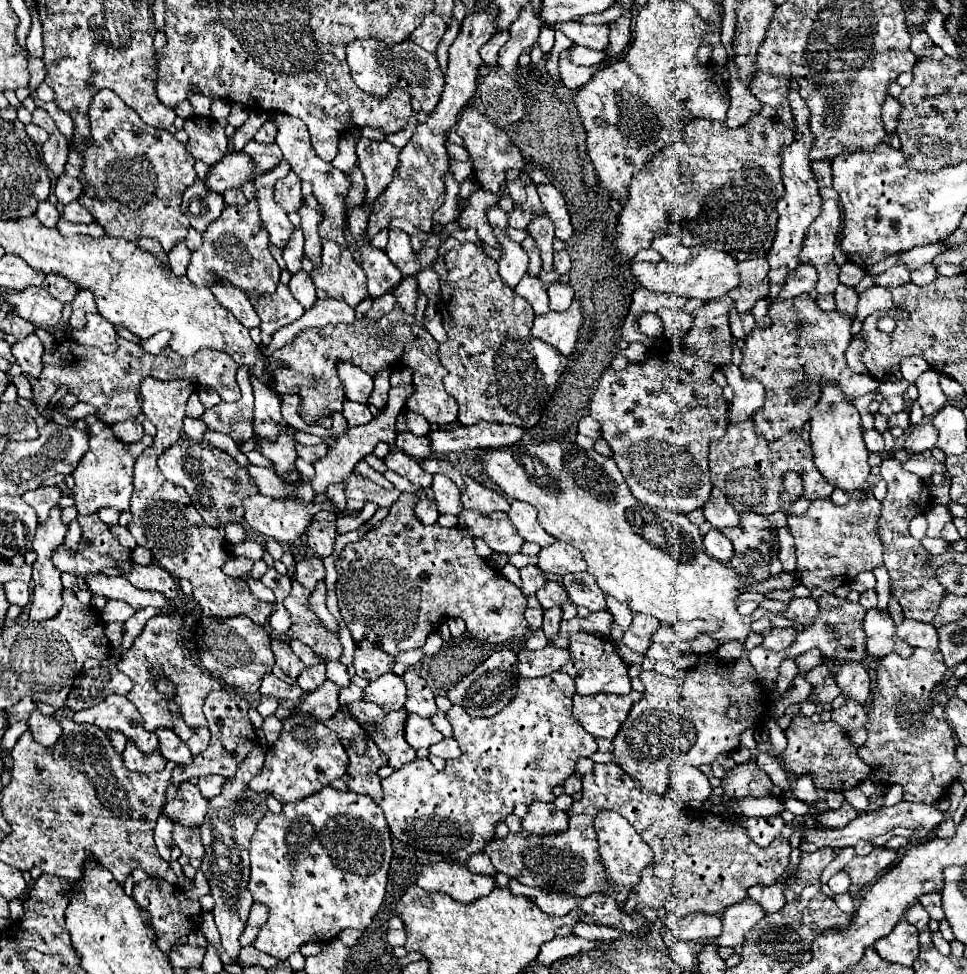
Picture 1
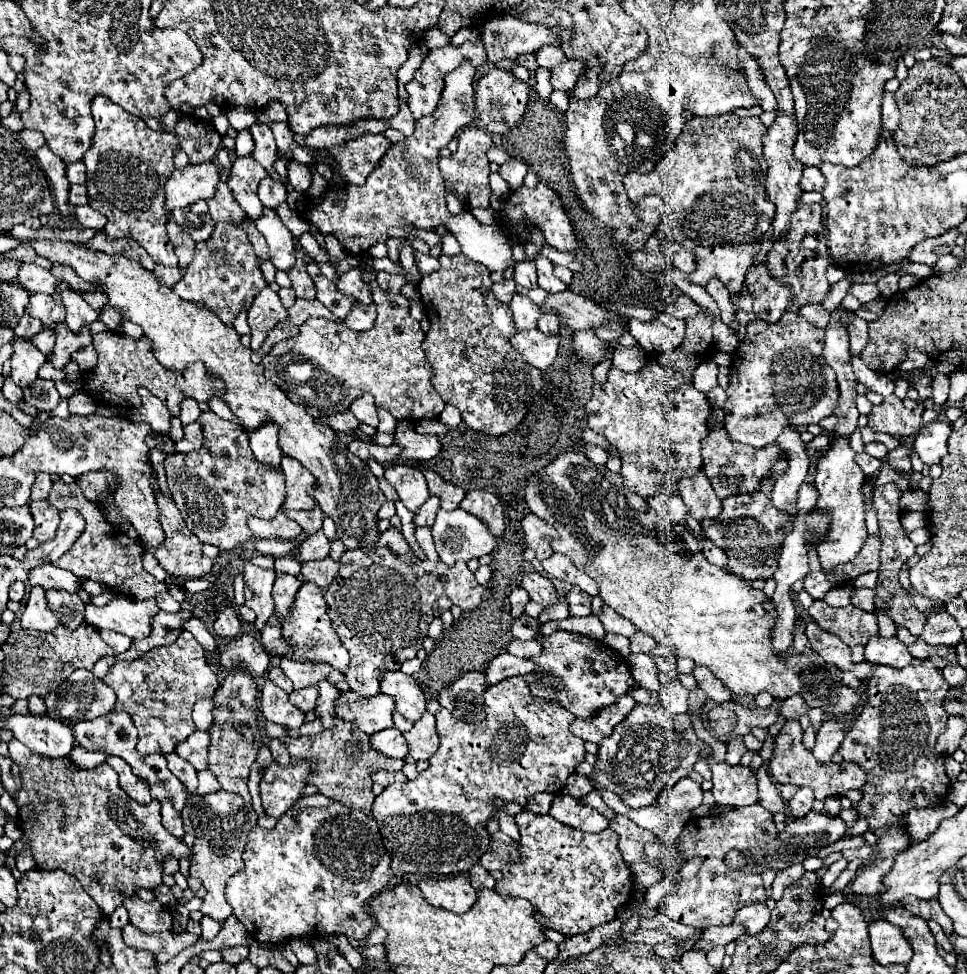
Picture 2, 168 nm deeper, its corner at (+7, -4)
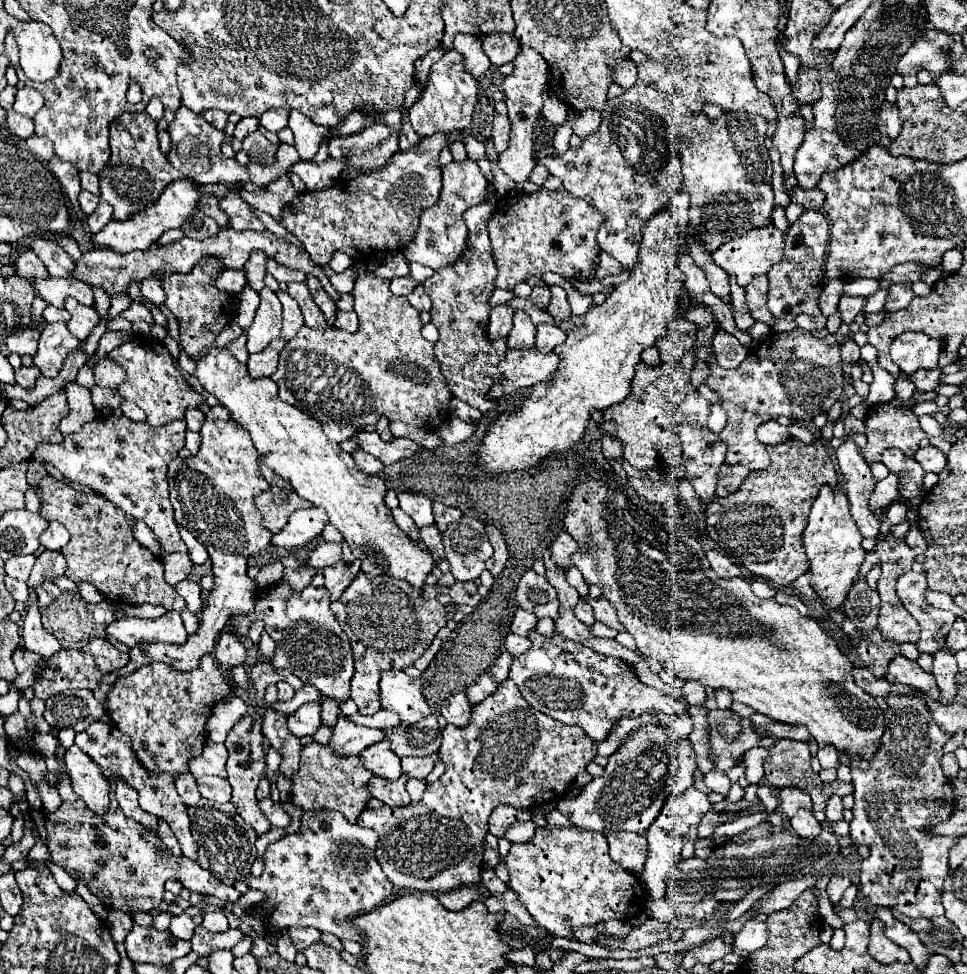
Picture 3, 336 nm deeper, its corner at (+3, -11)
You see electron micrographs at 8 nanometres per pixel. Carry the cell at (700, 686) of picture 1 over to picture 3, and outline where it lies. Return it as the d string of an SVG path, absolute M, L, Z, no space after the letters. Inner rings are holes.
M644 727L632 733L632 737L628 737L612 757L608 757L602 777L596 777L592 783L582 787L578 797L560 799L558 811L578 829L640 833L656 819L668 797L680 795L694 785L694 769L696 753L688 739L672 743L664 735L664 727Z

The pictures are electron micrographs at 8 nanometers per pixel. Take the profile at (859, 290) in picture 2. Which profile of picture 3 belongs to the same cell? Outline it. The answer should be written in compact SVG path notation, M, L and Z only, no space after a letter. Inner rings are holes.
M842 295L840 297L840 303L838 303L838 311L840 311L840 319L850 325L854 321L854 317L864 309L864 303L866 299L864 297L848 297L848 295Z

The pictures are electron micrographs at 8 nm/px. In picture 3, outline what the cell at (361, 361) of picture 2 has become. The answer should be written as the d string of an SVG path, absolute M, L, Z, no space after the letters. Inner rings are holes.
M360 273L352 294L354 310L360 317L360 327L356 333L346 333L334 327L328 327L326 331L302 327L298 335L284 345L278 371L272 375L272 381L278 385L280 399L292 403L320 423L334 421L346 427L362 429L364 425L376 425L376 421L386 415L390 421L406 421L416 427L438 429L450 419L448 403L452 393L448 391L446 379L440 373L440 365L434 357L434 345L420 333L420 313L408 303L406 297L398 297L390 291L390 279L376 275Z

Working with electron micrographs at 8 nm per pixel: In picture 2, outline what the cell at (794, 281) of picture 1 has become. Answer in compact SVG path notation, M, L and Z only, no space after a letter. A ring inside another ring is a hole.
M766 264L752 266L746 274L744 286L754 298L754 314L760 320L776 322L792 302L792 286L774 278Z

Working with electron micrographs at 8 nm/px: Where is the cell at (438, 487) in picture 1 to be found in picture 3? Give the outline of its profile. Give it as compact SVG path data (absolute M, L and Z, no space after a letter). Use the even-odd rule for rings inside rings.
M432 525L432 527L428 527L428 529L420 529L420 535L422 535L424 545L426 545L428 551L432 553L434 561L442 561L442 559L446 559L446 557L444 557L442 535L440 535L440 531L436 529L436 525Z

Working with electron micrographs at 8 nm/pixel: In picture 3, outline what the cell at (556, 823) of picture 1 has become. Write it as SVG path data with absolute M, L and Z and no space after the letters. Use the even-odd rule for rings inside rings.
M538 827L534 837L528 843L514 843L506 857L506 867L510 873L508 887L518 893L520 901L534 917L534 921L548 929L556 937L572 937L572 927L578 925L598 925L608 919L632 919L644 911L648 893L644 891L642 881L630 871L616 865L608 855L608 841L604 833L582 831L576 827Z

